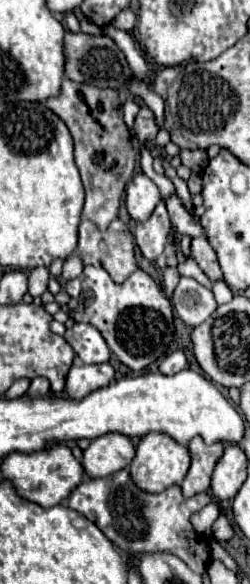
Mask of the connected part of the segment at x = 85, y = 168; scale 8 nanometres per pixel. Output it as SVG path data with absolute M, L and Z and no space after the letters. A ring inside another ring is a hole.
M65 79L61 93L47 99L45 105L65 121L75 141L75 163L85 187L83 217L91 219L99 229L105 229L119 213L125 183L131 179L139 155L133 147L133 137L123 121L121 99L113 89L99 89Z

